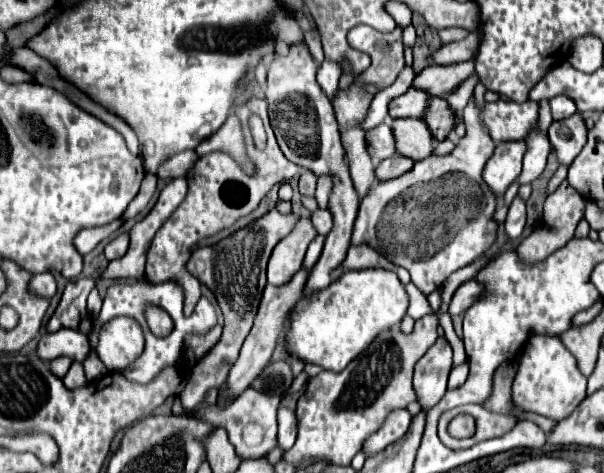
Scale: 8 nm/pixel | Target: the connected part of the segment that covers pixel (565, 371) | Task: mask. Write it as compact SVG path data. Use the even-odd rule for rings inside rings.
M532 338L520 358L512 386L514 404L522 410L542 414L552 420L566 418L586 398L586 376L578 370L576 358L560 346L560 338Z

